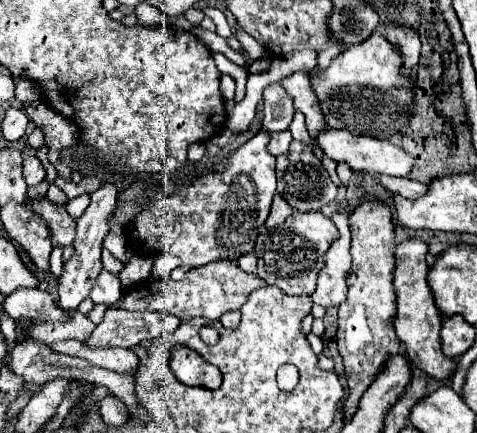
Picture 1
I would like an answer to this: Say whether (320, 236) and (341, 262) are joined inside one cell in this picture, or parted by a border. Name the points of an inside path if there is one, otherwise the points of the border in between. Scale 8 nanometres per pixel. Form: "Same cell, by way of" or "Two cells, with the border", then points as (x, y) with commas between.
Two cells, with the border (311, 295), (316, 290), (318, 275), (325, 267), (326, 253), (330, 250), (331, 244), (340, 236), (337, 226), (335, 226), (331, 219)

